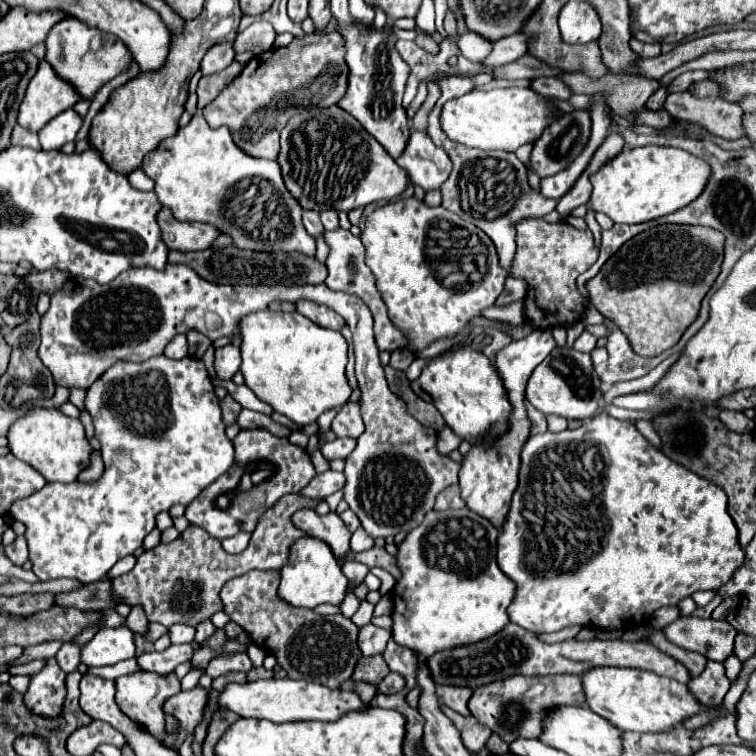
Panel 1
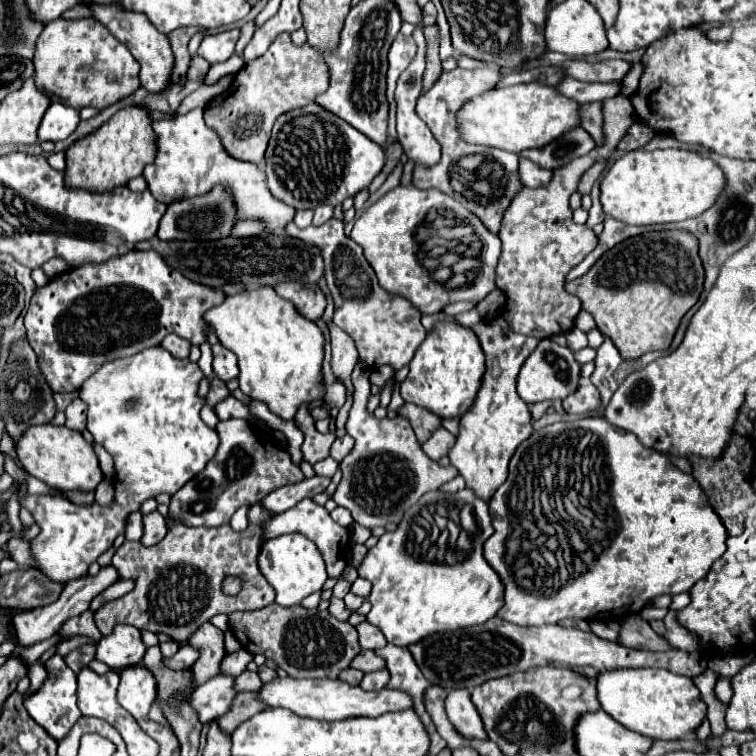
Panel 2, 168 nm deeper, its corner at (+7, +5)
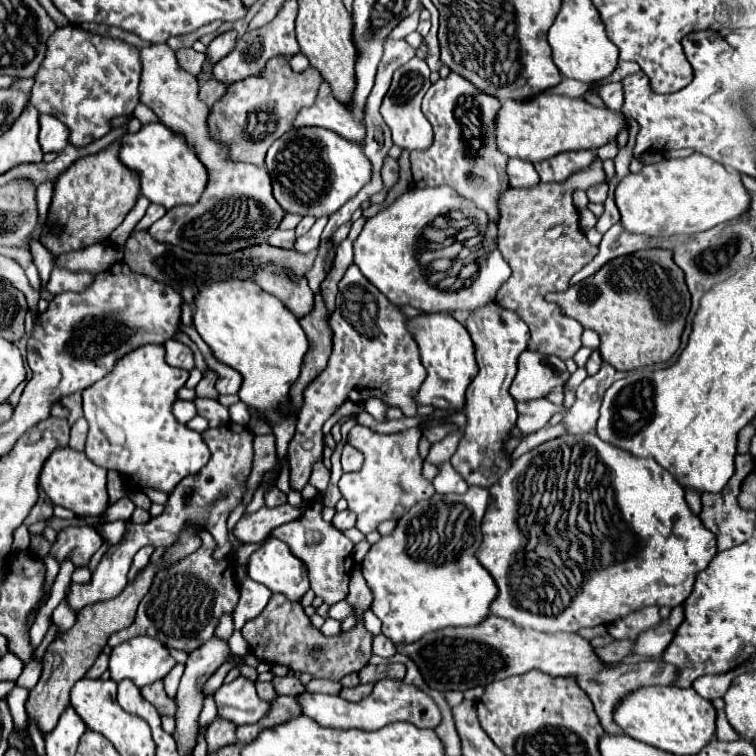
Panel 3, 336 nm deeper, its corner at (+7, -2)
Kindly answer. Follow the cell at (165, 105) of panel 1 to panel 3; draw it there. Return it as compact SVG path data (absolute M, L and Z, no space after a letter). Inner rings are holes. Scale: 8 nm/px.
M117 139L99 153L75 161L71 169L57 177L49 213L55 213L55 217L59 217L63 225L67 225L67 233L63 233L59 243L53 237L51 241L47 241L47 249L53 255L83 249L107 239L109 233L123 223L125 215L135 205L139 195L139 175L121 163L119 151L121 141ZM59 245L67 245L67 249L59 249Z

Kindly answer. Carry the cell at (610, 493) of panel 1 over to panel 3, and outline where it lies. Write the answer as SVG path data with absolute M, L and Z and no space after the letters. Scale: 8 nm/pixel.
M595 431L583 433L583 435L571 435L565 433L561 437L555 437L527 453L523 453L509 471L491 485L489 489L489 505L481 523L483 531L483 543L477 551L479 563L491 573L499 587L499 595L491 605L491 613L503 619L513 621L517 627L523 629L533 629L533 631L569 631L575 633L581 627L595 627L595 625L609 625L621 617L625 617L631 611L639 611L649 605L667 605L667 607L677 607L681 605L695 583L695 575L703 569L709 567L717 553L717 541L711 531L707 531L701 523L701 519L689 509L685 501L685 491L683 487L663 469L653 457L631 457L625 449L619 449L607 441L603 441Z

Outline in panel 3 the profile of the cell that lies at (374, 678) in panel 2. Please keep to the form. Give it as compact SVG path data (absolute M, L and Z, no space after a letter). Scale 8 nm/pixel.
M375 683L357 685L357 687L353 687L353 689L341 689L339 695L341 695L343 699L347 699L347 701L361 701L361 699L365 699L365 697L371 695L373 687L375 687Z

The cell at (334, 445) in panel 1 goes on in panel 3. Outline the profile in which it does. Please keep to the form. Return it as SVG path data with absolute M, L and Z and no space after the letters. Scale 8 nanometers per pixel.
M345 445L341 455L341 465L343 465L343 471L359 471L363 465L363 455L355 447Z

